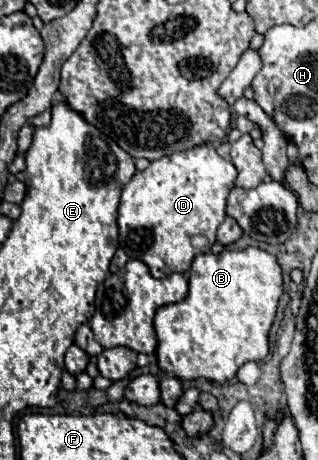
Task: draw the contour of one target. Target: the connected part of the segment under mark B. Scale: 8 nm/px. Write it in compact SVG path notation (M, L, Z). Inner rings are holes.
M248 246L244 250L224 250L222 254L198 254L188 272L188 296L182 302L162 306L154 316L154 330L158 336L158 366L176 378L196 380L208 378L212 382L228 382L246 362L262 362L270 352L268 332L274 322L278 300L284 294L282 270L274 254Z

